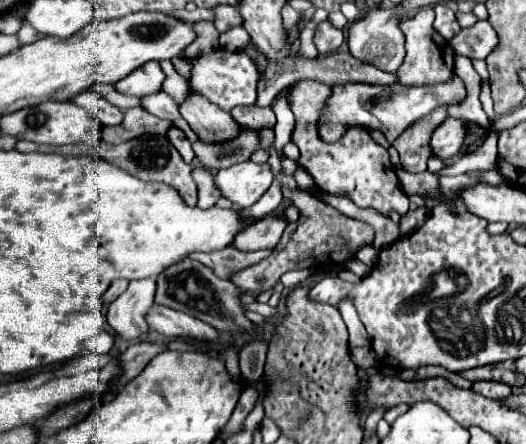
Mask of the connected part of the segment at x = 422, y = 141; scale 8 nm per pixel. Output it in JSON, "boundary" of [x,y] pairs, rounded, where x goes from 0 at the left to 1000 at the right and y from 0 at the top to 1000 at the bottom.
{"boundary":[[[831,245],[804,273],[804,282],[785,282],[747,318],[747,331],[759,345],[762,376],[778,390],[812,385],[812,358],[819,354],[819,336],[812,336],[812,313],[819,309],[819,291],[827,291],[842,268],[850,268],[850,245]]]}

